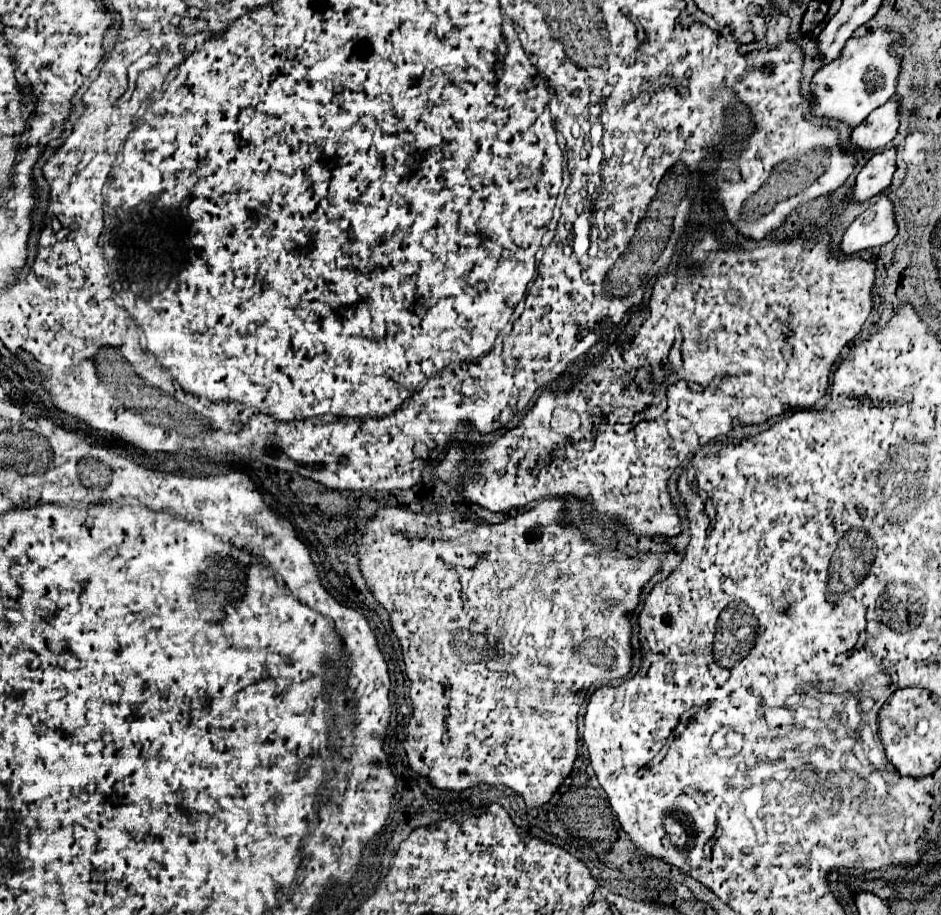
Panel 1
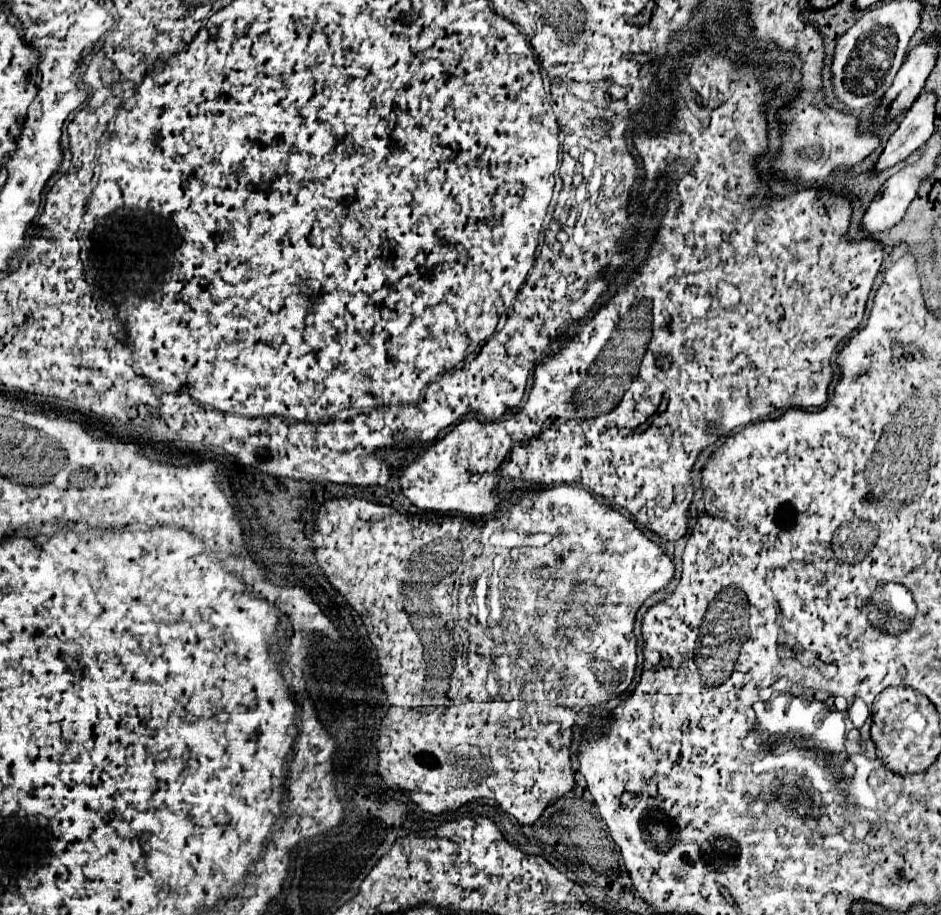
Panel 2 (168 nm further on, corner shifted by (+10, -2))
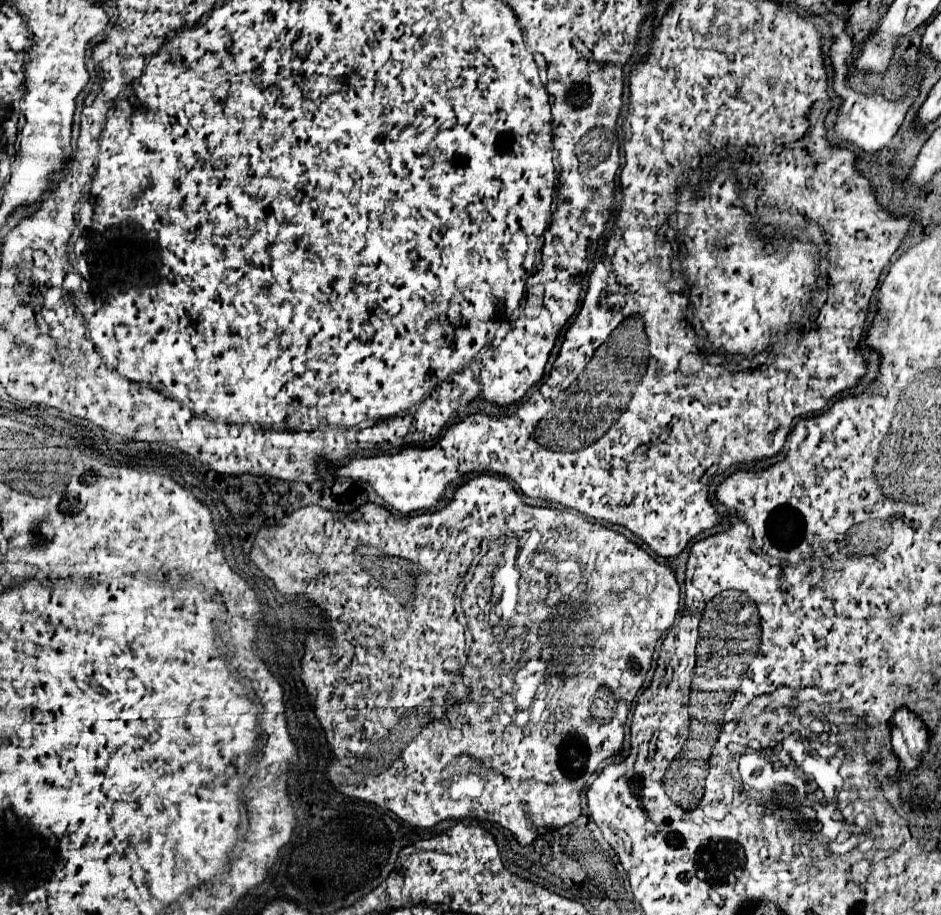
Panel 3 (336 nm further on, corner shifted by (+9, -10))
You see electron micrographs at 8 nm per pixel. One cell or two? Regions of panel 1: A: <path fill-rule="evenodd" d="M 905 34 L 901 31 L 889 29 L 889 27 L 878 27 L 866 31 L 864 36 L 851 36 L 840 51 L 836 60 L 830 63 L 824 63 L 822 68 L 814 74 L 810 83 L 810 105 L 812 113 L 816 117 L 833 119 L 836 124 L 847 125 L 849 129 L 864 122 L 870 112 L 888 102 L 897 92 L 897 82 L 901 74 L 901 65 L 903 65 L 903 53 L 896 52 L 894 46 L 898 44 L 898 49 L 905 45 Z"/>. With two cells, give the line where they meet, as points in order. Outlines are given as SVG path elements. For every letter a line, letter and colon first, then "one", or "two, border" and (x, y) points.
A: one

